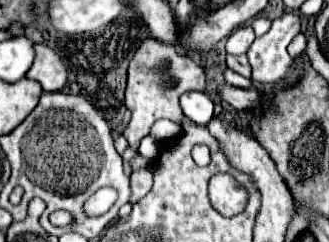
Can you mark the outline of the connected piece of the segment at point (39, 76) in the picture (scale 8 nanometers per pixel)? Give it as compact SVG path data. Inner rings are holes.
M35 44L35 62L25 76L37 80L45 92L55 92L67 82L67 66L55 50L45 44Z

